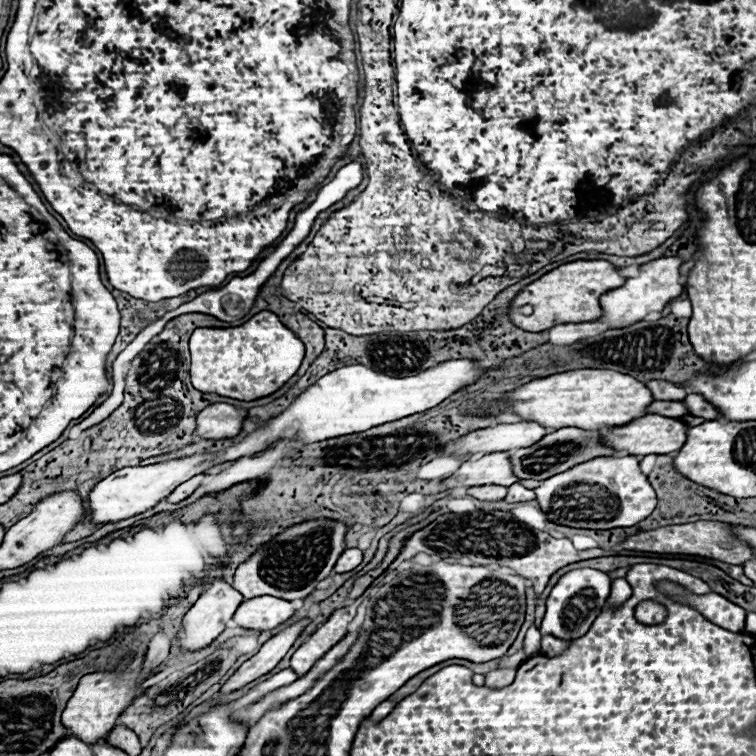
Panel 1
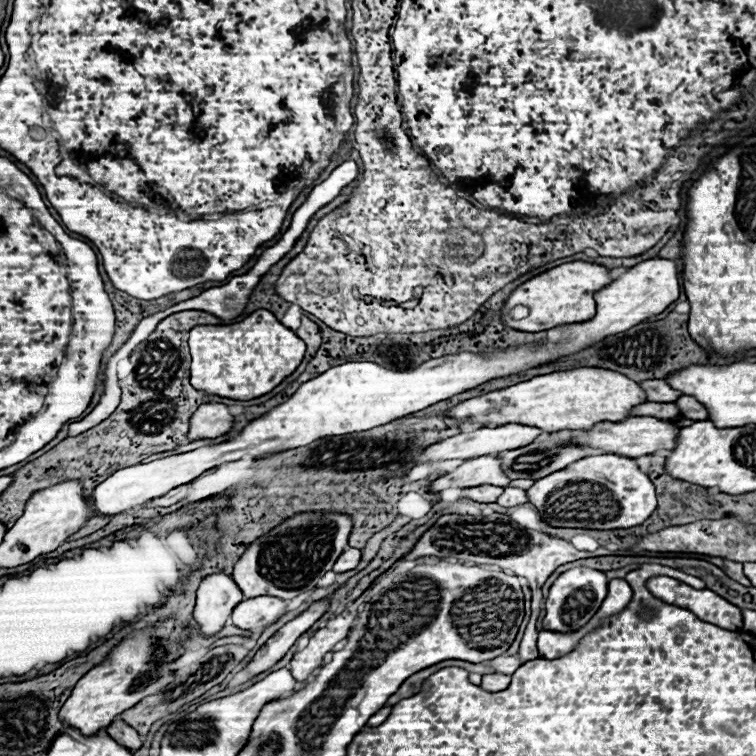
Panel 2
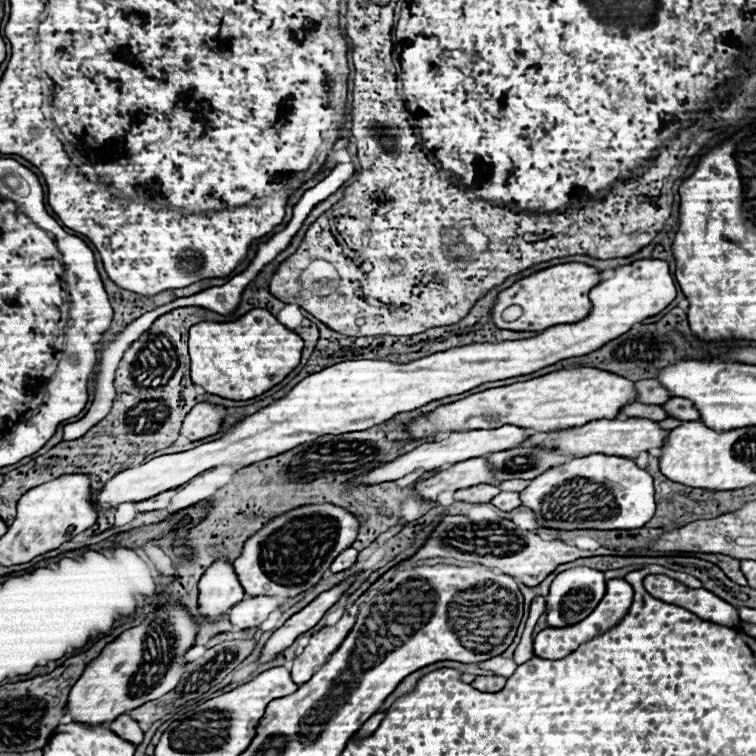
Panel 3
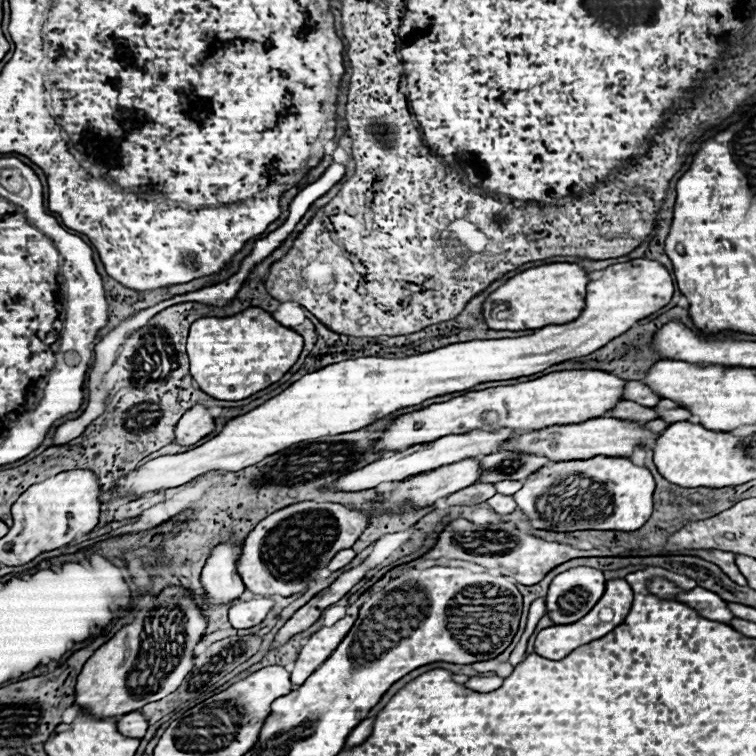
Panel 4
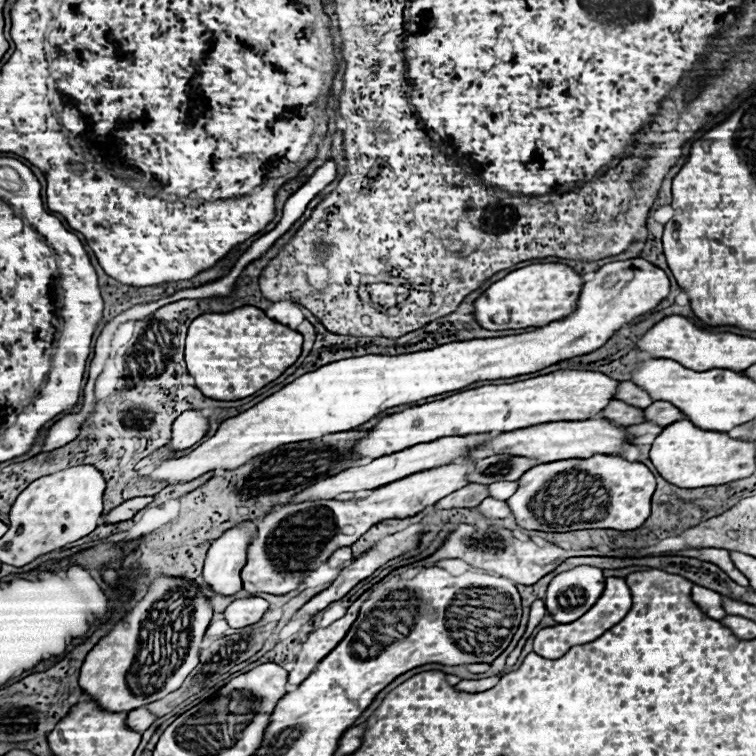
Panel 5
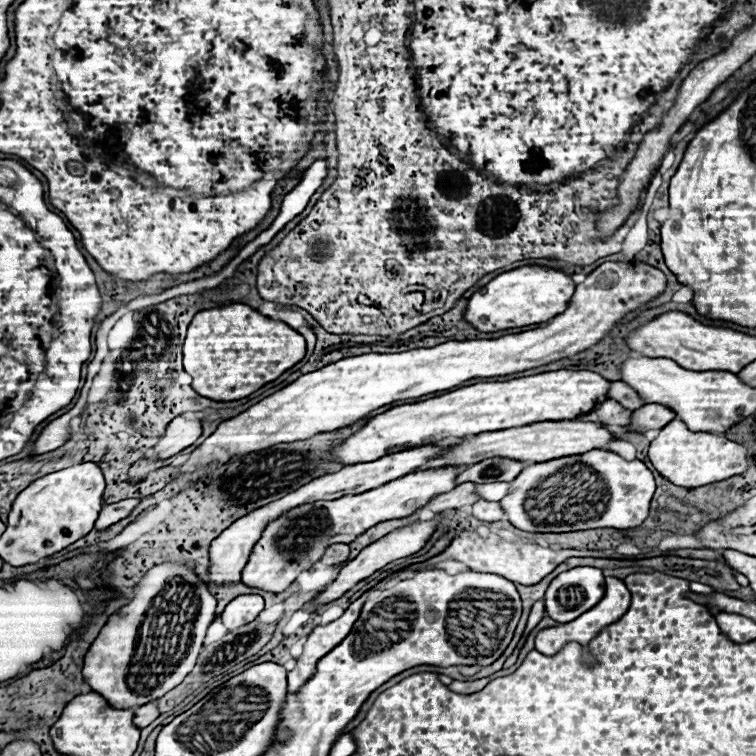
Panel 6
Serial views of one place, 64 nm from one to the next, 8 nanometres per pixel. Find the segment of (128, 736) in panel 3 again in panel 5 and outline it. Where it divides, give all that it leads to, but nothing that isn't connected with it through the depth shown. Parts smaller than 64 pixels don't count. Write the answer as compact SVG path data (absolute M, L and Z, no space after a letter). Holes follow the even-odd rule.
M136 708L128 714L128 728L132 732L138 732L138 734L144 734L144 730L154 722L154 716L146 710L146 708Z

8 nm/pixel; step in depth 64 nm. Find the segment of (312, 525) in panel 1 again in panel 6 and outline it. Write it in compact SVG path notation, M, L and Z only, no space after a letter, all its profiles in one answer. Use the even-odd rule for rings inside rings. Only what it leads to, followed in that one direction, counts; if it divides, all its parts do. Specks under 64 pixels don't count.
M444 466L432 470L412 472L384 486L372 488L358 496L344 496L338 500L320 500L296 506L280 518L266 524L262 538L254 544L248 564L242 570L242 582L250 588L260 588L266 592L284 592L298 578L302 570L310 570L332 544L350 544L368 528L384 520L406 518L428 504L430 498L456 488L456 476L462 466Z

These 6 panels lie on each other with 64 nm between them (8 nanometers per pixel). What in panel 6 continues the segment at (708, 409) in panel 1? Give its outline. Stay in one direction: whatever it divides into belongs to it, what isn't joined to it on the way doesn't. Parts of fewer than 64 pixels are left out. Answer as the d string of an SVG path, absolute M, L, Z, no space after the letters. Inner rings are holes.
M648 404L636 410L636 414L632 414L632 424L628 428L632 428L634 432L640 430L660 430L666 422L672 422L672 418L676 418L676 412L670 410L664 404Z

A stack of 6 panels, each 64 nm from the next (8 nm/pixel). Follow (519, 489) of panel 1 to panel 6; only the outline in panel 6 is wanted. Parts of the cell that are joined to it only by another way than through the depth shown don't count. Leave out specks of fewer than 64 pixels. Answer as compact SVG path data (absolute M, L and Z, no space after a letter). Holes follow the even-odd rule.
M478 500L474 506L472 506L472 514L478 518L478 520L484 520L484 522L496 522L496 520L504 520L508 514L502 510L500 502L488 502L488 500Z

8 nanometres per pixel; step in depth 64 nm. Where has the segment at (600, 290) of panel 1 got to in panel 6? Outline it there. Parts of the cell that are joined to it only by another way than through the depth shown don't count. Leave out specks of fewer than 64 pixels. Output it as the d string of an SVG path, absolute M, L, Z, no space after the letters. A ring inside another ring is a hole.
M522 266L496 276L492 282L488 282L486 288L478 290L468 300L468 310L464 318L468 318L472 326L484 332L498 332L508 328L542 324L556 318L568 308L574 290L576 284L572 276L564 274L562 270L546 268L546 266Z

